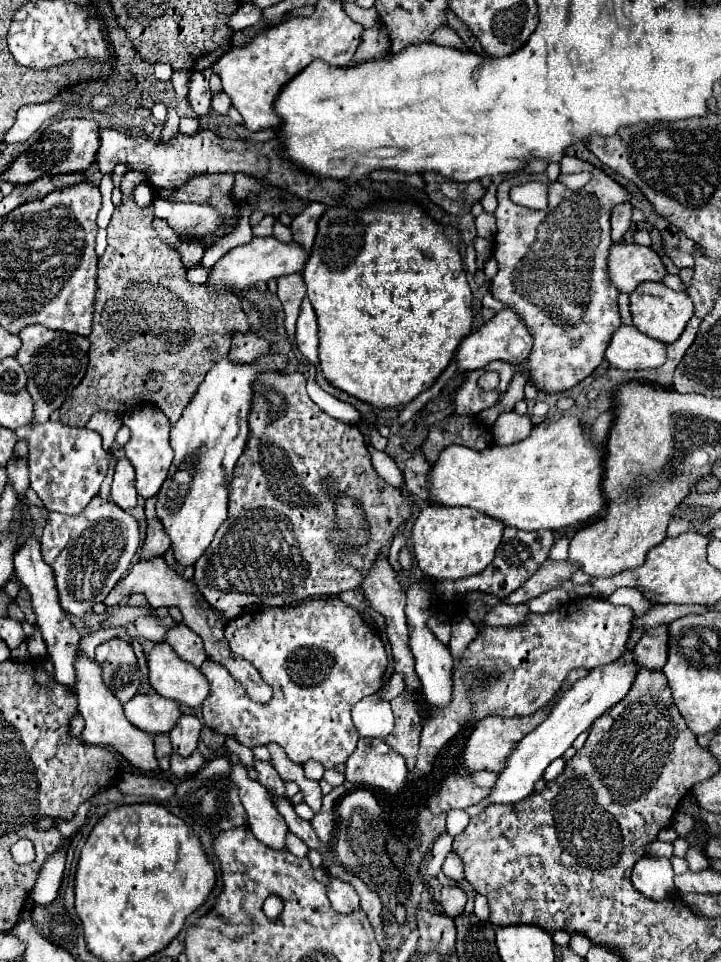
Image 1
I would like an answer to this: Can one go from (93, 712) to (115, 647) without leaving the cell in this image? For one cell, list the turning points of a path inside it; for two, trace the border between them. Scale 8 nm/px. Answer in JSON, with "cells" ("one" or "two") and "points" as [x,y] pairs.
{"cells":"two","points":[[93,659],[101,668],[105,687],[108,687],[110,692],[124,705]]}

